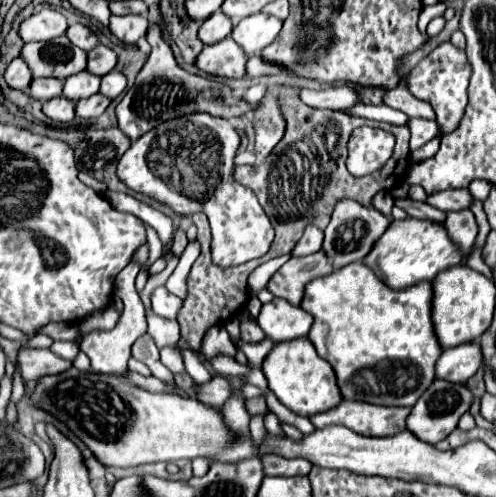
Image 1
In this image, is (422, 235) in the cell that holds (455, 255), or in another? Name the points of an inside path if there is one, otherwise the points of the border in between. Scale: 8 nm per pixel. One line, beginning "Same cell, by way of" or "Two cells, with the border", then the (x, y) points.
Same cell, by way of (453, 250)

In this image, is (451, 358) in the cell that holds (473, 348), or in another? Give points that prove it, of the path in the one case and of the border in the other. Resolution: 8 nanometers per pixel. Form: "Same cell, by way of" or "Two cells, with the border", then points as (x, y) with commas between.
Same cell, by way of (462, 353)

